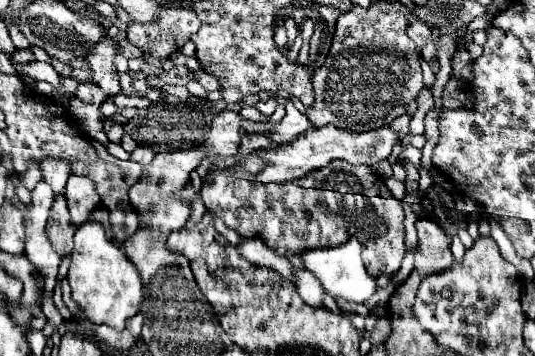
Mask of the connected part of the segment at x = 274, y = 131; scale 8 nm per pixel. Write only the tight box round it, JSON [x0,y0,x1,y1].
[240,102,312,144]

